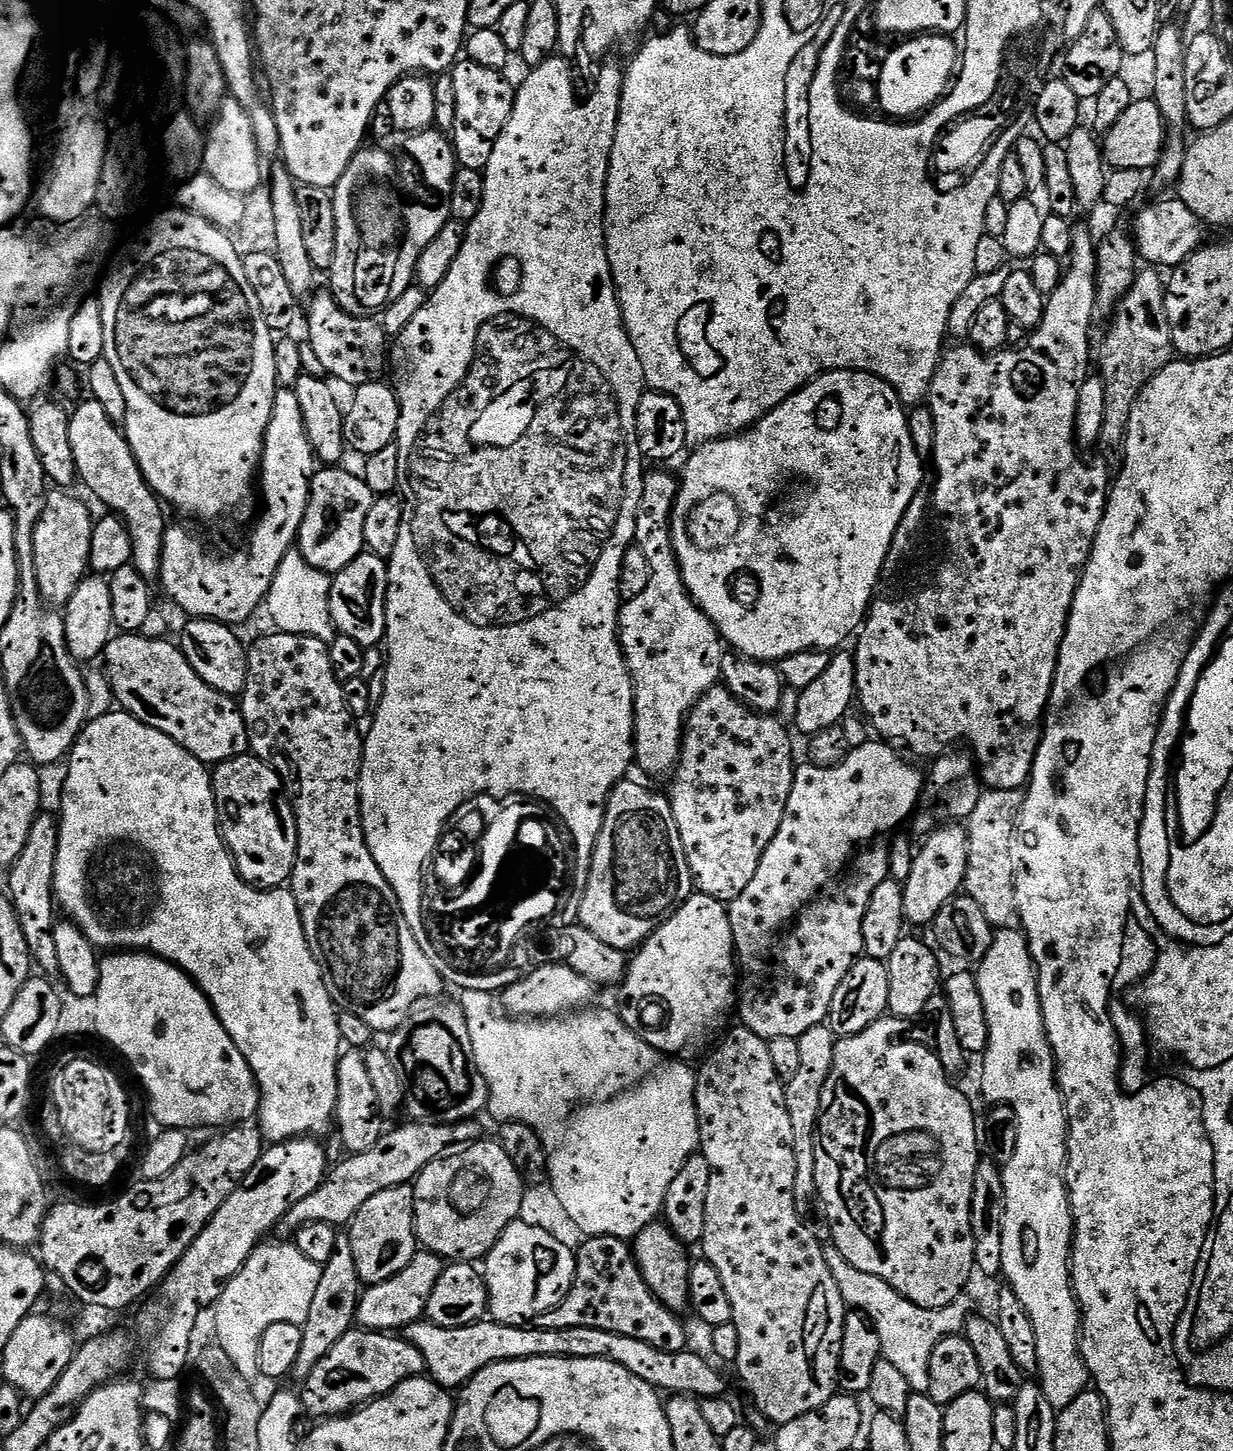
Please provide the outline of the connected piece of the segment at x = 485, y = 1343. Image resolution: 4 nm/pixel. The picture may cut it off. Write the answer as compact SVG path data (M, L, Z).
M485 1318L470 1326L447 1328L438 1326L431 1320L415 1320L402 1335L420 1351L424 1359L427 1375L443 1388L459 1390L474 1374L486 1366L503 1360L525 1360L526 1358L594 1358L614 1362L630 1374L642 1378L651 1388L672 1394L695 1395L701 1399L725 1393L724 1380L717 1370L700 1355L685 1350L668 1352L650 1346L650 1342L638 1342L638 1338L626 1338L606 1330L594 1330L590 1326L570 1326L562 1330L537 1328L535 1326L510 1326L498 1324Z

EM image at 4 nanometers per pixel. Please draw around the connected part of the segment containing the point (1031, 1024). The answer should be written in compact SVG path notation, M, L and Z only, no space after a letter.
M1001 928L992 937L990 950L986 950L986 958L979 961L974 975L978 982L978 990L982 994L982 1006L986 1006L986 1022L990 1030L988 1049L982 1053L984 1060L984 1073L980 1076L980 1088L989 1101L989 1105L1008 1104L1016 1111L1018 1118L1018 1146L1014 1146L1014 1158L1010 1158L1008 1164L1003 1165L1004 1197L1006 1198L1006 1210L1004 1211L1004 1225L1002 1226L1002 1276L1005 1276L1007 1287L1014 1290L1018 1302L1030 1314L1030 1322L1034 1322L1034 1338L1038 1338L1038 1383L1040 1389L1046 1394L1046 1402L1057 1410L1070 1406L1078 1394L1089 1391L1090 1377L1086 1362L1080 1356L1080 1306L1076 1302L1076 1294L1072 1290L1072 1269L1070 1257L1072 1254L1072 1203L1068 1200L1068 1182L1064 1179L1064 1171L1068 1165L1068 1114L1064 1107L1064 1096L1060 1092L1060 1086L1056 1082L1056 1058L1052 1055L1052 1043L1048 1040L1048 1032L1044 1029L1044 1015L1040 1005L1040 981L1035 964L1032 963L1032 951L1028 949L1028 937L1020 928Z

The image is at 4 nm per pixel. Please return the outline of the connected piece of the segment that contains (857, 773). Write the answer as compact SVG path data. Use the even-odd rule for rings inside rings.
M872 738L869 744L857 743L852 753L846 758L846 762L833 768L819 768L811 762L804 762L801 768L799 765L795 769L796 777L792 783L790 798L782 814L782 826L778 826L778 834L774 842L770 842L766 854L762 854L762 862L758 862L758 874L754 874L754 882L750 882L750 886L746 886L746 890L742 890L742 894L738 894L738 898L727 905L732 931L732 947L738 961L739 971L742 973L738 980L739 1023L766 1041L774 1038L799 1040L802 1034L806 1034L806 1030L825 1023L828 1019L830 1002L834 1002L834 993L838 991L838 986L842 986L842 978L846 978L850 966L854 966L854 962L865 955L862 922L866 914L866 906L870 906L870 898L874 890L878 890L878 886L882 886L882 882L889 879L888 855L892 837L899 829L896 827L908 815L911 817L917 811L920 794L924 791L926 783L925 773L919 772L914 765L907 764L892 748L895 747L891 743Z

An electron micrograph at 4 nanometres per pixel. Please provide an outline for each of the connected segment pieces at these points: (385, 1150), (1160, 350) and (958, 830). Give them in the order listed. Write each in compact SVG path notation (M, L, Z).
M463 1120L457 1124L430 1124L427 1122L407 1122L401 1128L385 1131L384 1135L365 1152L354 1152L345 1155L340 1165L333 1167L324 1177L314 1194L302 1198L286 1218L278 1226L281 1237L288 1238L302 1226L314 1222L326 1222L337 1226L351 1225L353 1218L374 1198L374 1194L382 1194L382 1190L390 1190L394 1186L412 1184L420 1171L430 1162L445 1160L451 1156L470 1150L482 1139L479 1123L476 1120Z
M1156 270L1144 271L1137 275L1130 290L1116 305L1104 345L1098 348L1098 372L1104 377L1106 386L1106 426L1102 426L1100 444L1109 444L1116 449L1123 445L1124 435L1128 432L1134 402L1145 386L1174 360L1170 318L1166 314L1165 277Z
M948 822L937 827L927 837L924 846L920 846L914 858L914 870L910 878L903 880L904 886L904 919L909 925L931 925L936 919L938 910L946 902L961 895L968 865L968 829L956 822Z

